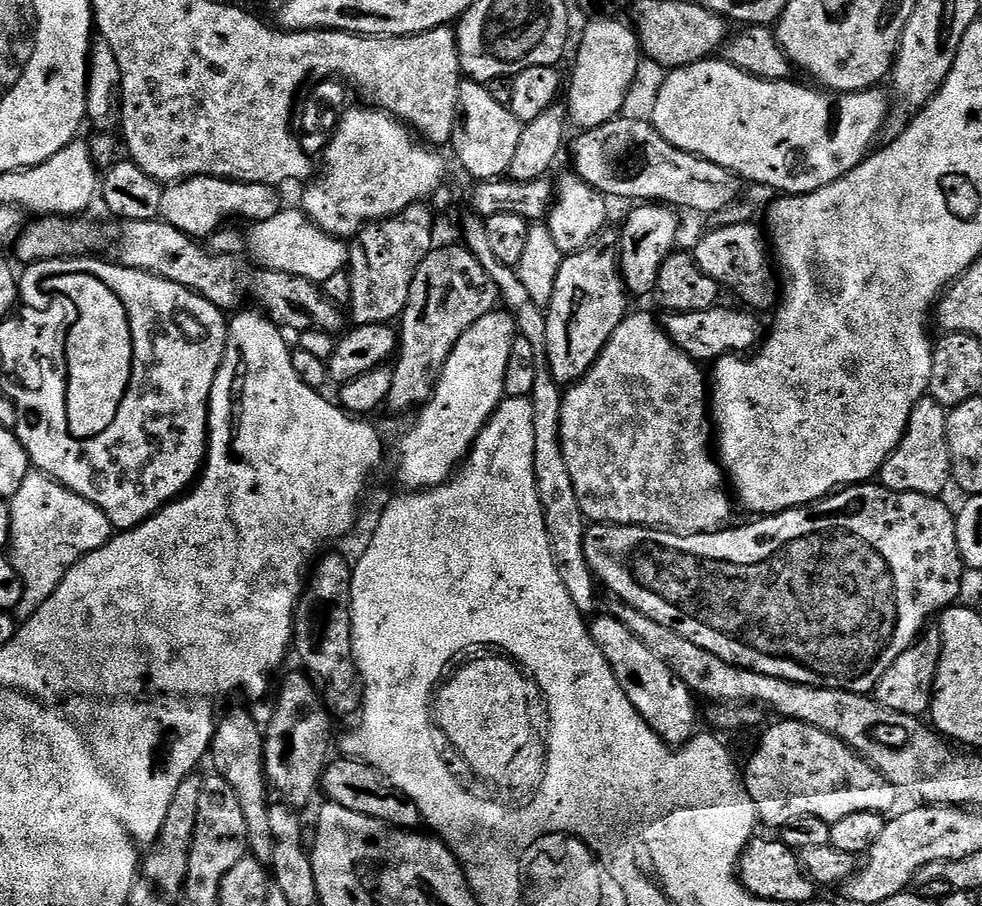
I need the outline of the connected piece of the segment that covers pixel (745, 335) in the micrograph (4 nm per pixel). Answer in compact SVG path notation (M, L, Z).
M717 306L689 312L672 312L669 320L666 320L666 331L679 348L698 362L715 362L733 350L755 350L760 347L766 335L765 325L764 328L760 325L761 317L755 311L740 308Z

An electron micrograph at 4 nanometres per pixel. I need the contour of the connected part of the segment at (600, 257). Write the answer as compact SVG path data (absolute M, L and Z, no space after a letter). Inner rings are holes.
M605 230L600 232L594 239L588 241L587 244L577 247L576 252L573 254L565 255L562 266L558 270L558 282L554 282L554 298L546 305L546 312L548 312L548 321L544 324L544 344L542 340L542 352L546 357L546 368L552 371L552 376L557 380L558 383L564 384L563 386L571 385L573 382L580 379L589 372L589 370L594 366L596 359L602 354L602 350L606 346L606 342L610 342L610 338L614 334L614 330L618 330L618 326L623 322L626 313L629 311L630 305L628 305L628 300L630 301L629 293L624 287L624 279L620 276L620 262L618 259L618 245L620 242L619 231Z

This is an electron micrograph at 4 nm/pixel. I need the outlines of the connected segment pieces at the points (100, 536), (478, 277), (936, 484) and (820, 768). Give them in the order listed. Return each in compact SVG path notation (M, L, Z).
M29 470L26 478L16 487L16 491L10 500L12 506L12 548L15 559L22 569L24 578L23 607L35 610L45 604L58 590L64 575L80 561L88 552L99 547L105 540L113 535L112 520L92 500L87 500L80 492L67 488L60 480L55 480L48 472L36 472Z
M466 246L433 247L418 266L410 286L410 298L404 305L404 330L398 336L398 355L394 360L393 381L387 399L396 408L412 408L427 404L442 370L462 334L488 312L497 307L500 292L491 276L489 265L483 264Z
M931 394L919 400L910 414L906 434L902 442L881 466L879 483L895 492L914 492L927 496L940 496L944 487L949 487L952 479L950 446L948 445L948 412L943 404Z
M780 718L764 732L756 753L748 760L746 783L760 811L760 819L777 830L802 814L814 814L829 824L862 810L891 813L897 785L839 737L801 720Z

